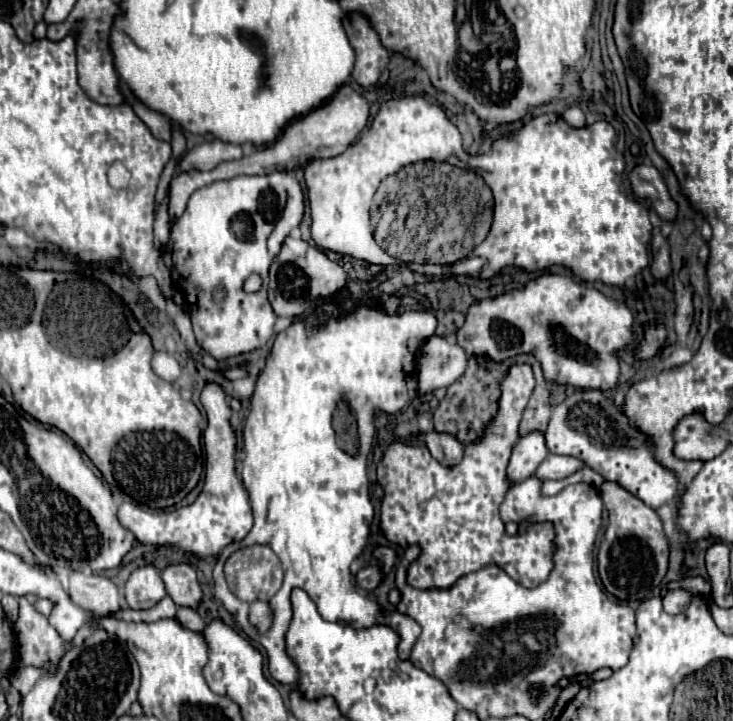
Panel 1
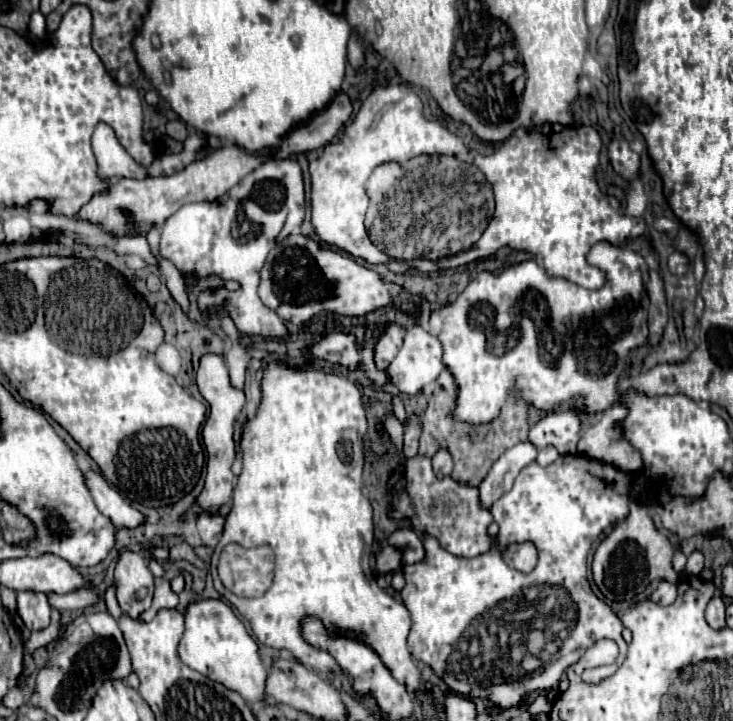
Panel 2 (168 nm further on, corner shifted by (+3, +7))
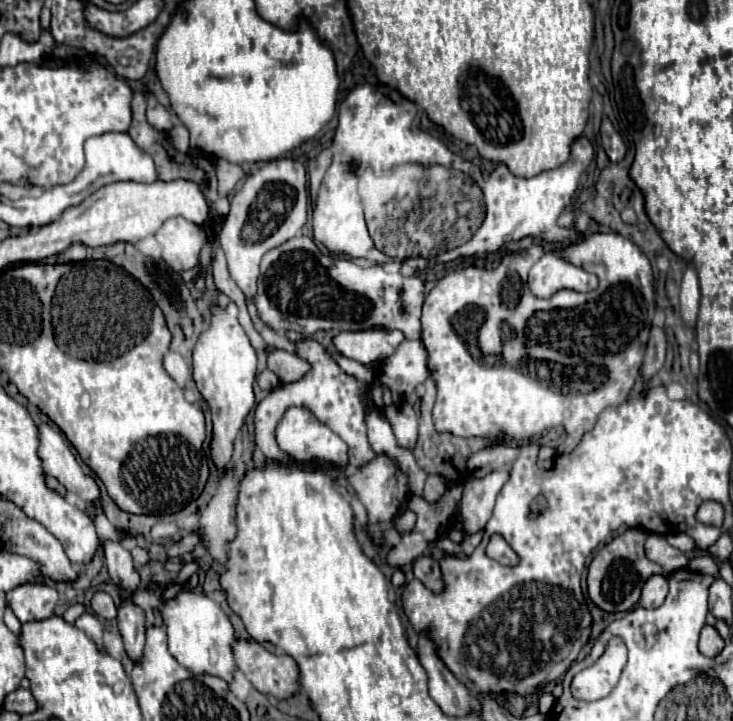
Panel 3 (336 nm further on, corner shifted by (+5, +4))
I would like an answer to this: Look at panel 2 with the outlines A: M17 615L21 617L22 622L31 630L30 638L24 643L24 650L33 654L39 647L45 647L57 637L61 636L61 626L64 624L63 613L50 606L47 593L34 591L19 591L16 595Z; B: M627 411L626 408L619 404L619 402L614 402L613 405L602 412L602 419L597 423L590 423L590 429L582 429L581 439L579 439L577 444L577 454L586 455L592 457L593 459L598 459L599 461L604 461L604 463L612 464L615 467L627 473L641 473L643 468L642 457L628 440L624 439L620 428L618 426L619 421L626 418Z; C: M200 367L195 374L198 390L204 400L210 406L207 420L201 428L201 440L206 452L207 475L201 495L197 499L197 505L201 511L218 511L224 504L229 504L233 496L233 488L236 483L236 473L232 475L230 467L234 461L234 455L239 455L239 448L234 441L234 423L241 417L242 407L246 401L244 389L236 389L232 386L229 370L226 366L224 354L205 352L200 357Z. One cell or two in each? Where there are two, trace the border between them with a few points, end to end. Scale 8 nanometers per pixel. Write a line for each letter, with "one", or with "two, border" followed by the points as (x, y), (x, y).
A: two, border (53, 609), (50, 612), (49, 624), (31, 632)
B: one
C: one

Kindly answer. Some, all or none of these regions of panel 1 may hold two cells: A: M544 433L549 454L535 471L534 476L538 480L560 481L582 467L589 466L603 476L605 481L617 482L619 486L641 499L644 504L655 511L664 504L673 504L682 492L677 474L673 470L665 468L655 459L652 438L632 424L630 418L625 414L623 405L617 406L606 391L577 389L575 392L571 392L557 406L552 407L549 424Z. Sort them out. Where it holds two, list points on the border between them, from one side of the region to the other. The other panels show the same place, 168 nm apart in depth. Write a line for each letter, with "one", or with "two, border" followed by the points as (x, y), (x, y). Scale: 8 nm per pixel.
A: two, border (549, 453), (572, 455), (584, 465)

